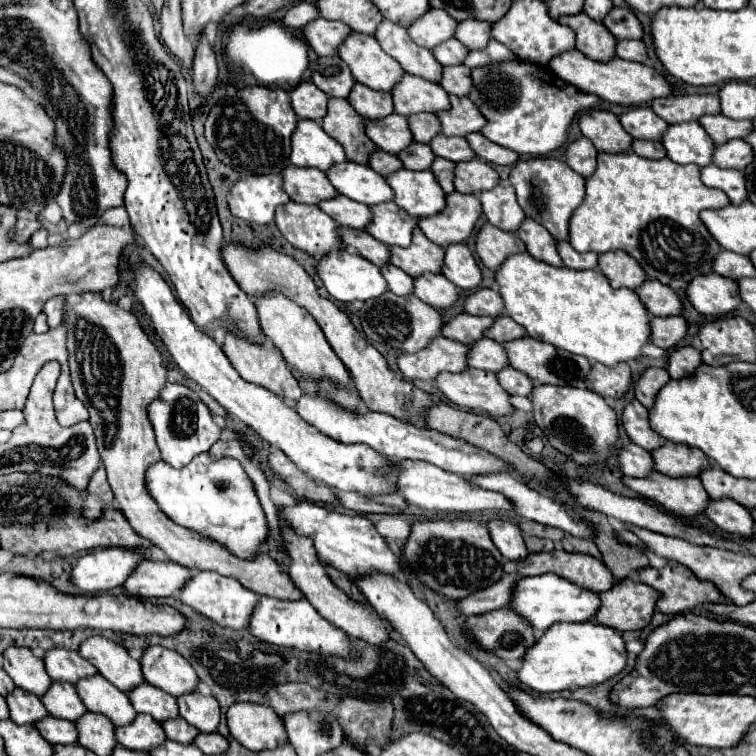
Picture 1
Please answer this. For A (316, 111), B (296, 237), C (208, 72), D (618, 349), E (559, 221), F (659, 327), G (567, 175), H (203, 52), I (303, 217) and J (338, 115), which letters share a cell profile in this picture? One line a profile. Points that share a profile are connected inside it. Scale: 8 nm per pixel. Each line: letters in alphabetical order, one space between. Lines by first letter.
A
B I
C H
D
E G
F
J

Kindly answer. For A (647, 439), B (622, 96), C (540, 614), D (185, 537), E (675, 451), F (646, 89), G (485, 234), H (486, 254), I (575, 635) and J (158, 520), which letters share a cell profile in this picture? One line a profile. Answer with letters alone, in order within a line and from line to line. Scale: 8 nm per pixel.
A
B F
C
D J
E
G H
I

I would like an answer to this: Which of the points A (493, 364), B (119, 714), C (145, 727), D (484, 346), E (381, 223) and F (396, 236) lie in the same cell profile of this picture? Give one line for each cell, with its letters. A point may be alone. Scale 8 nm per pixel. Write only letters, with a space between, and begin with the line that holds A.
A D
B
C
E F

